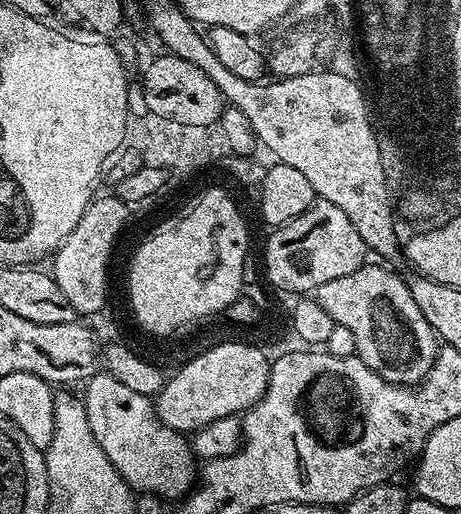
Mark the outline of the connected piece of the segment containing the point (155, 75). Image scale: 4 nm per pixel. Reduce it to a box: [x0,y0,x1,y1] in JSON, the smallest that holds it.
[140,53,227,127]

